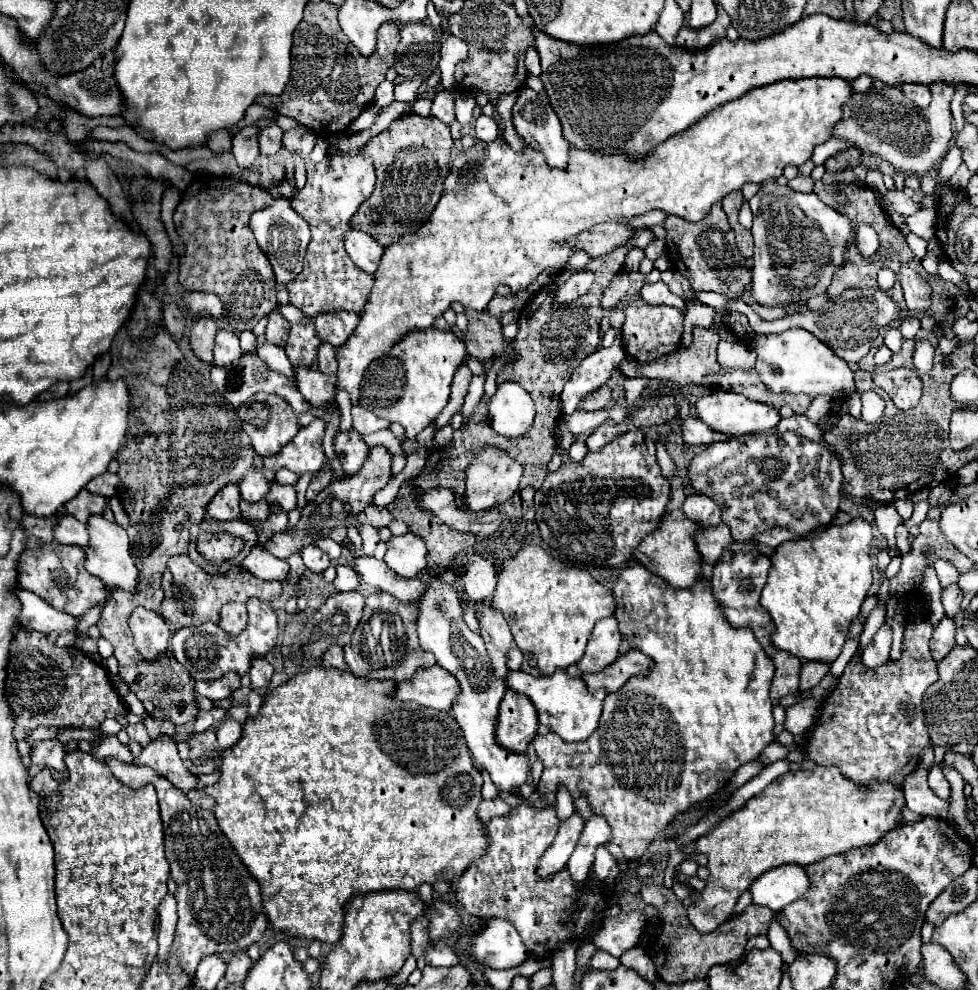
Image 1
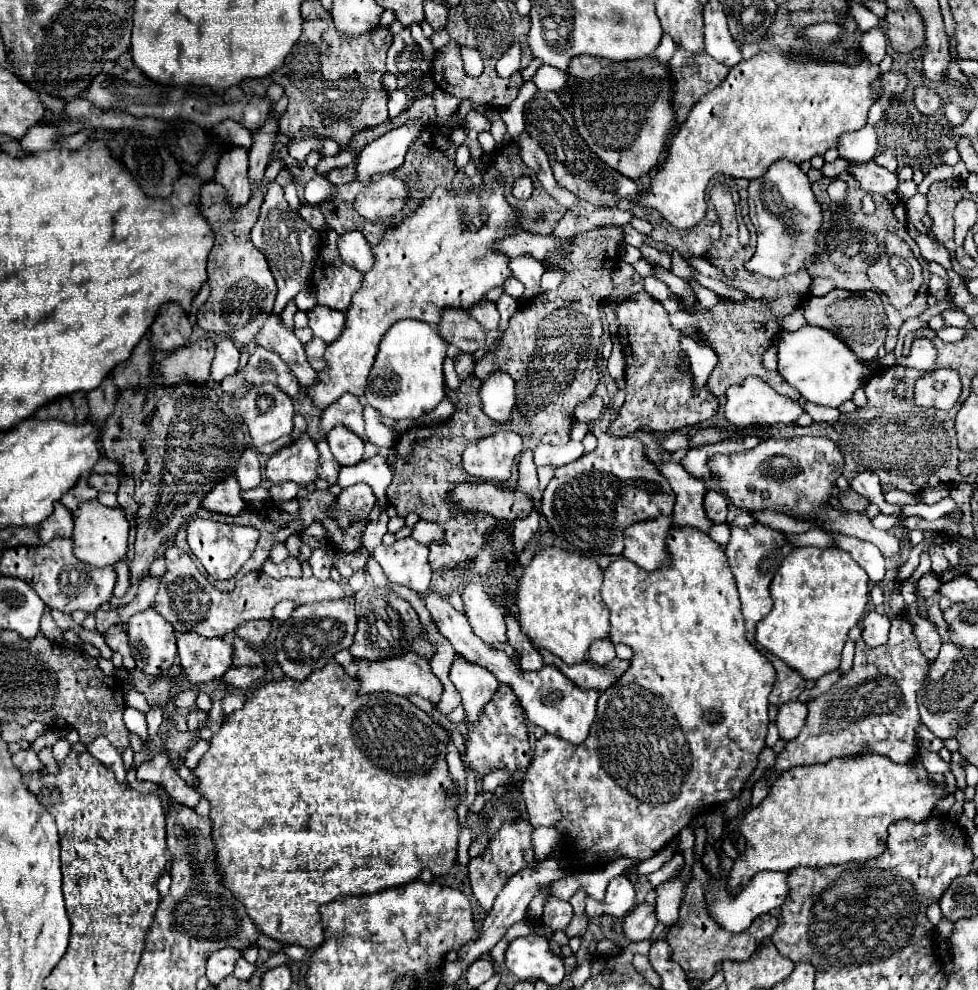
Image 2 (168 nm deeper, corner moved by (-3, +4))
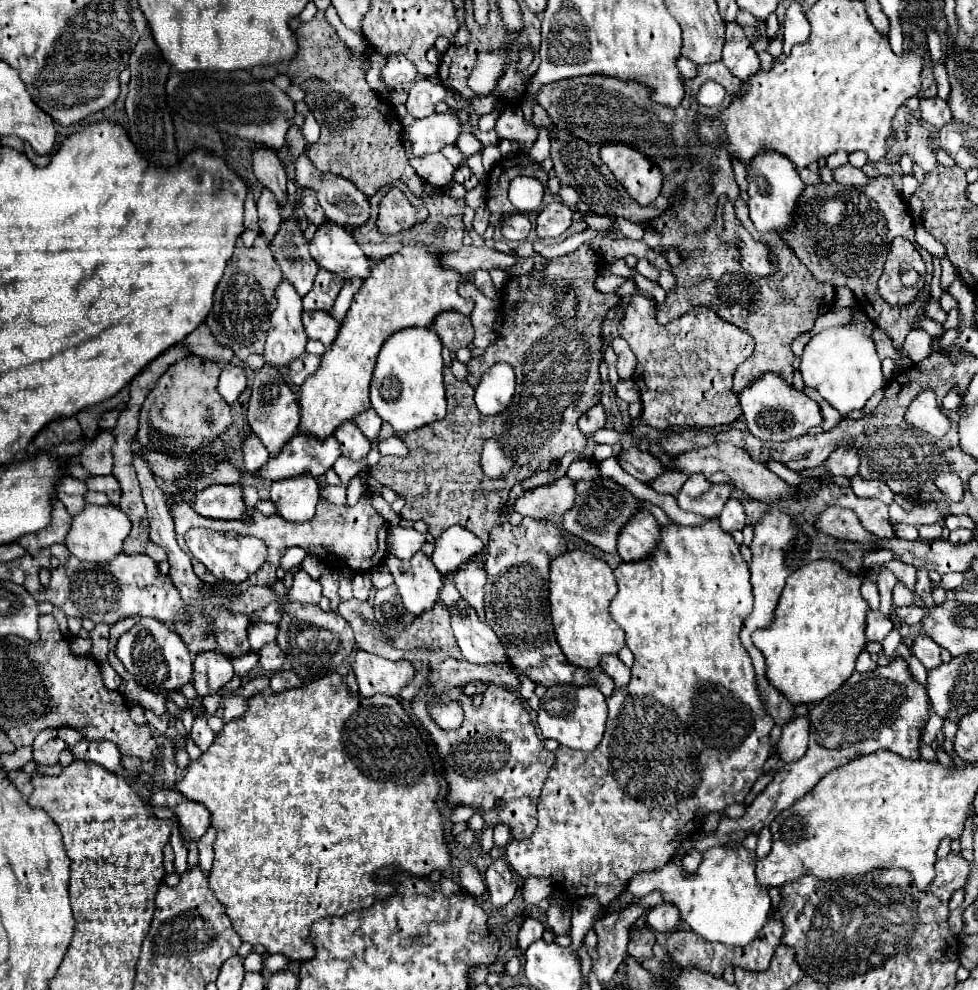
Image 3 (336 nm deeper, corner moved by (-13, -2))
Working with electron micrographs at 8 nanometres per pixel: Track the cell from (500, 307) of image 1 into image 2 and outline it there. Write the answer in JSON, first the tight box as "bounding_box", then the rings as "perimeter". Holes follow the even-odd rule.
{"bounding_box":[473,302,499,332],"perimeter":[[[493,302],[478,304],[473,307],[473,318],[477,322],[481,322],[481,326],[485,326],[485,332],[491,332],[491,330],[497,328],[499,310],[497,310],[497,306]]]}

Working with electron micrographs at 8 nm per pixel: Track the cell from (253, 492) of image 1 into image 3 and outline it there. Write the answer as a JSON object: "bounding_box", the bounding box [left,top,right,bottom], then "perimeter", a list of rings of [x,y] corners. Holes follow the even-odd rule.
{"bounding_box":[243,434,269,474],"perimeter":[[[245,434],[243,438],[243,462],[245,462],[245,470],[249,474],[255,474],[269,458],[267,448],[263,446],[263,442],[253,434]]]}

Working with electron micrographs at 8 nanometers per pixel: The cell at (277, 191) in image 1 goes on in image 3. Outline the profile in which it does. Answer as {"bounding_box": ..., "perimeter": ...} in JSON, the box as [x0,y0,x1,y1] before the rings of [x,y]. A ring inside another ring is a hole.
{"bounding_box":[309,224,371,280],"perimeter":[[[339,224],[319,226],[309,242],[311,258],[325,270],[349,280],[353,276],[367,278],[371,272],[371,260],[353,240],[351,232]]]}

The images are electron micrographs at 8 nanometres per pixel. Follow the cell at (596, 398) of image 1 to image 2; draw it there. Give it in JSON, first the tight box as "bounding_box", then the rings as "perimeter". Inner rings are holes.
{"bounding_box":[575,394,603,422],"perimeter":[[[591,394],[587,400],[579,402],[575,406],[575,420],[583,420],[583,422],[593,422],[599,418],[603,410],[603,400],[597,396],[597,394]]]}

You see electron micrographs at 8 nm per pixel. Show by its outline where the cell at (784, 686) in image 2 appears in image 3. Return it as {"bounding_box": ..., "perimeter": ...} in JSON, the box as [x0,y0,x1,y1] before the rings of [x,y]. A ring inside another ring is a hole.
{"bounding_box":[741,476,895,726],"perimeter":[[[817,476],[805,478],[799,486],[797,492],[791,496],[781,496],[781,506],[773,506],[769,508],[753,526],[755,530],[755,538],[751,544],[751,554],[753,554],[753,562],[751,562],[751,584],[753,584],[753,596],[755,596],[755,608],[751,612],[751,616],[747,618],[747,622],[743,624],[741,630],[741,640],[743,646],[747,648],[749,656],[753,658],[755,664],[755,672],[757,672],[757,688],[765,706],[765,712],[771,714],[771,718],[775,720],[775,724],[785,726],[795,710],[795,706],[791,706],[787,700],[783,700],[783,694],[777,694],[777,690],[765,680],[765,660],[763,654],[753,646],[751,642],[751,634],[759,628],[765,628],[769,622],[773,622],[773,612],[777,606],[777,598],[785,586],[785,580],[789,574],[793,574],[797,568],[801,568],[807,562],[813,560],[835,560],[839,562],[843,568],[847,568],[847,572],[859,576],[865,574],[867,568],[863,566],[863,556],[871,550],[877,550],[877,542],[849,542],[849,540],[835,540],[829,536],[823,536],[823,532],[819,532],[815,528],[815,522],[819,518],[819,514],[827,508],[827,506],[843,506],[843,508],[851,508],[857,518],[861,520],[861,526],[873,534],[875,540],[891,540],[895,536],[893,526],[889,524],[889,516],[887,516],[887,504],[879,502],[879,500],[871,500],[871,498],[859,498],[853,494],[853,490],[849,486],[837,486],[829,480],[821,480]]]}

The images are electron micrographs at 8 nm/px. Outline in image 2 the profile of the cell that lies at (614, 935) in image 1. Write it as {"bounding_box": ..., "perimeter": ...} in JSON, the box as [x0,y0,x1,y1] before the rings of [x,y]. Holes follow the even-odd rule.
{"bounding_box":[623,904,657,942],"perimeter":[[[649,904],[635,906],[625,918],[623,918],[623,934],[629,942],[641,942],[651,940],[651,932],[657,926],[655,908]]]}

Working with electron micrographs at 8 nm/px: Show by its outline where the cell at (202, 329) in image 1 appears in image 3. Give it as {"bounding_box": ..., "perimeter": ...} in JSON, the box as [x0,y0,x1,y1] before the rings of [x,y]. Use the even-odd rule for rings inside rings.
{"bounding_box":[135,356,233,452],"perimeter":[[[189,356],[171,364],[143,402],[135,440],[143,448],[163,452],[163,448],[199,448],[205,442],[221,438],[229,430],[233,418],[227,402],[223,402],[217,392],[219,374],[221,366],[217,362],[199,356]]]}

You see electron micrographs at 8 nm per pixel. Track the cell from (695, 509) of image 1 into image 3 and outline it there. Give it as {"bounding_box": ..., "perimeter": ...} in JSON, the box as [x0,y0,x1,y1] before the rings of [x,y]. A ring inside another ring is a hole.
{"bounding_box":[719,498,745,532],"perimeter":[[[729,498],[727,506],[723,506],[723,512],[719,514],[719,524],[725,532],[745,528],[745,510],[737,498]]]}

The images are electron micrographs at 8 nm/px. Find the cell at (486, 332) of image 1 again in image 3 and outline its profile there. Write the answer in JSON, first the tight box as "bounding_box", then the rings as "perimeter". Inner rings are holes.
{"bounding_box":[433,310,473,352],"perimeter":[[[449,310],[449,312],[439,314],[433,320],[433,328],[435,328],[437,336],[441,338],[441,342],[451,352],[457,352],[463,346],[471,346],[471,342],[473,342],[471,320],[467,316],[463,316],[461,312]]]}

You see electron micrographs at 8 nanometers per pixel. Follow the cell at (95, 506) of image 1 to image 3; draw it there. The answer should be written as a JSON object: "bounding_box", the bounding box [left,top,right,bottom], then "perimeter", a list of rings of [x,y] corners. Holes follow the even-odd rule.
{"bounding_box":[57,476,87,516],"perimeter":[[[65,476],[59,484],[57,484],[57,500],[61,500],[67,508],[67,512],[71,516],[75,516],[79,510],[83,510],[85,500],[83,500],[83,492],[87,490],[83,480]]]}

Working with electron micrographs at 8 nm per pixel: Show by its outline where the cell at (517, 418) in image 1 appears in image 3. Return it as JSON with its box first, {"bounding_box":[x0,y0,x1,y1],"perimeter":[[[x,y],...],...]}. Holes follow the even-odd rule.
{"bounding_box":[475,362,515,414],"perimeter":[[[497,362],[481,374],[475,388],[475,404],[481,414],[499,414],[511,402],[515,394],[515,374],[505,362]]]}

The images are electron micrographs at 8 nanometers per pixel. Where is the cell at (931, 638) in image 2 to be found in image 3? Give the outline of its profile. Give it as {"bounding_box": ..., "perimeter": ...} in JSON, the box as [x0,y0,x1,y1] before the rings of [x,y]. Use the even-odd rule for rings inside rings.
{"bounding_box":[913,634,941,670],"perimeter":[[[925,634],[917,636],[915,642],[913,642],[913,654],[921,660],[921,664],[927,668],[927,670],[933,670],[941,664],[941,648],[935,646],[935,642],[931,642],[931,638],[927,638]]]}

